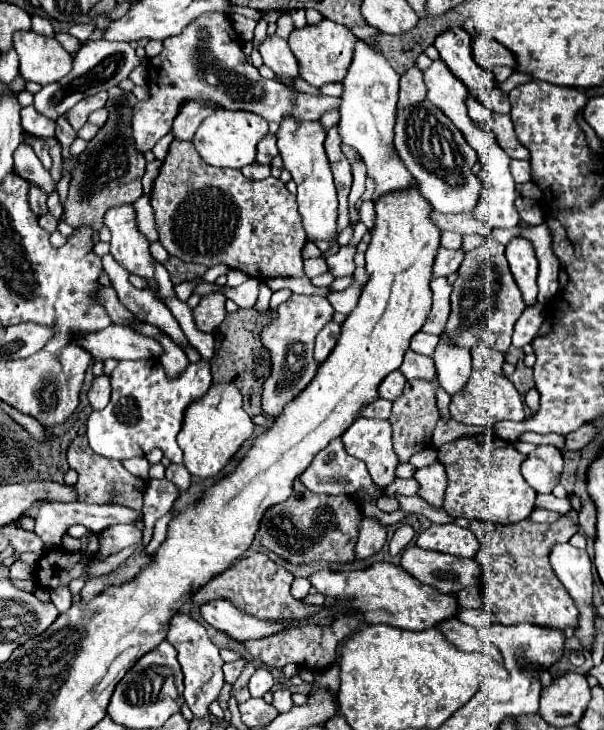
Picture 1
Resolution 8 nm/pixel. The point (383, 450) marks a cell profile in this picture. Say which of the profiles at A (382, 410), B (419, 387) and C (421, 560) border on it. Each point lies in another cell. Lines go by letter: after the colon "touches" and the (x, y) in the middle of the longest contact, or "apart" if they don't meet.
A: touches (373, 418)
B: touches (391, 441)
C: apart

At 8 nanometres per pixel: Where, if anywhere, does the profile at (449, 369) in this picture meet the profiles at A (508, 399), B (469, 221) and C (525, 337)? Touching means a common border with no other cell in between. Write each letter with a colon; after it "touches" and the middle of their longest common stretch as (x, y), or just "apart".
A: touches (464, 385)
B: touches (454, 342)
C: apart

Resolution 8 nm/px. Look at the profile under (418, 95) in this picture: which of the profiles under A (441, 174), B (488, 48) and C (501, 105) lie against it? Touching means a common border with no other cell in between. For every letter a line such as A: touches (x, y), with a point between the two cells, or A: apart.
A: touches (412, 104)
B: apart
C: apart

